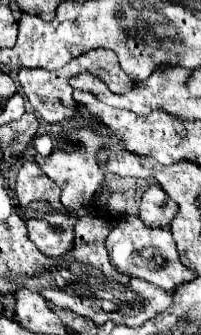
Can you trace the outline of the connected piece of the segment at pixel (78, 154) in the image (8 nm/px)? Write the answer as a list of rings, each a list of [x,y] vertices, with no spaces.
[[[76,130],[76,132],[70,132],[68,136],[74,142],[78,142],[78,148],[56,150],[46,158],[36,156],[36,162],[62,188],[64,208],[72,216],[86,216],[86,214],[94,212],[94,194],[98,190],[102,190],[102,186],[104,186],[104,166],[98,164],[98,154],[102,154],[104,142],[102,142],[102,136],[94,134],[92,130]]]

